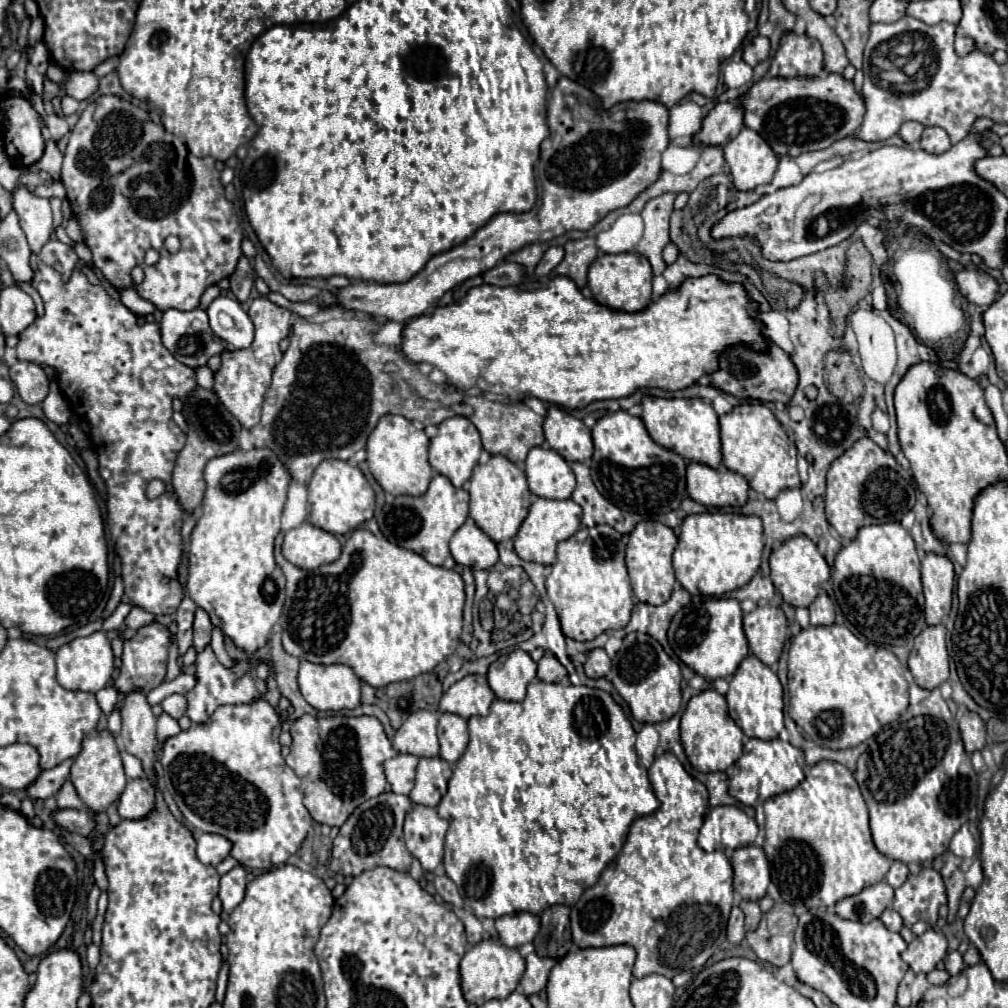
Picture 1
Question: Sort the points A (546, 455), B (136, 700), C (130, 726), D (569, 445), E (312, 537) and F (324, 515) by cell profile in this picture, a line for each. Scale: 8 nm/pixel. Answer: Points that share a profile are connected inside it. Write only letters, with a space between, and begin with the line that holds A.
A
B C
D
E
F

